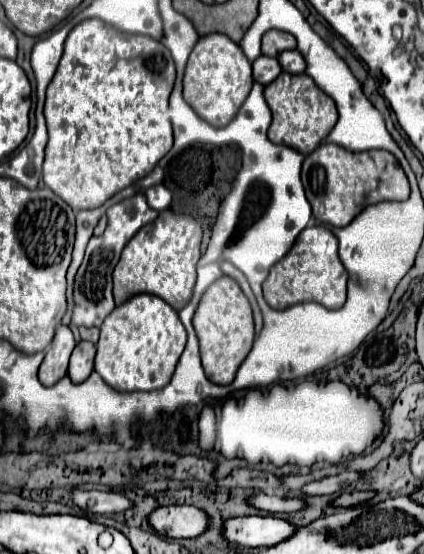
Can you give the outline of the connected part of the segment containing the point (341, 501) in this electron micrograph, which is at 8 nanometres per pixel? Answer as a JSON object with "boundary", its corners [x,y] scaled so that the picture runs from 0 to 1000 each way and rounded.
{"boundary":[[[807,888],[807,892],[802,892],[792,903],[783,903],[778,910],[783,910],[788,917],[821,917],[821,913],[863,906],[868,899],[877,899],[877,888]]]}

